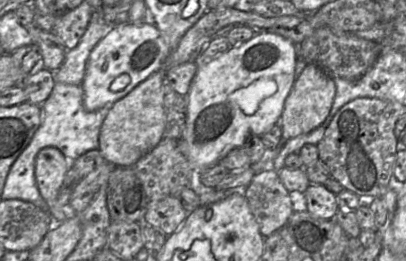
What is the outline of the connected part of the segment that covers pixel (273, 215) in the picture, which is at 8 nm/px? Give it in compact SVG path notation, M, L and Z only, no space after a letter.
M263 170L255 174L250 184L244 189L244 197L264 238L281 229L298 207L297 199L284 187L277 172L273 170Z

